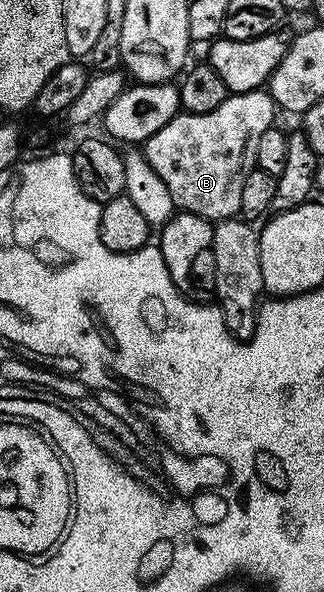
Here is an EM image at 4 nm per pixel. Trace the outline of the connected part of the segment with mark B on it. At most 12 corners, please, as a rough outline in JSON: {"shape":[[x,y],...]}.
{"shape":[[267,90],[175,115],[142,150],[179,210],[240,215]]}

